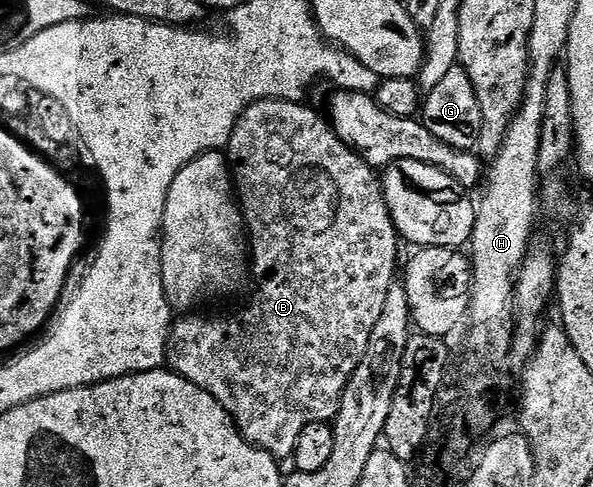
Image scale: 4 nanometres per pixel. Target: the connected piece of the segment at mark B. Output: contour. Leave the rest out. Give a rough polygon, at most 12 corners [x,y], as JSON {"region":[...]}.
{"region":[[264,98],[230,137],[254,299],[169,365],[249,441],[337,419],[396,283],[379,171]]}

